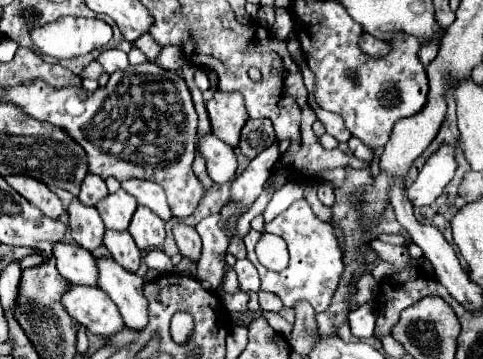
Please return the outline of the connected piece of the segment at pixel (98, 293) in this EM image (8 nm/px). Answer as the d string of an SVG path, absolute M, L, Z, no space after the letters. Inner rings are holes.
M71 284L61 302L79 324L83 324L91 334L99 336L101 340L111 338L125 326L117 306L101 288Z

